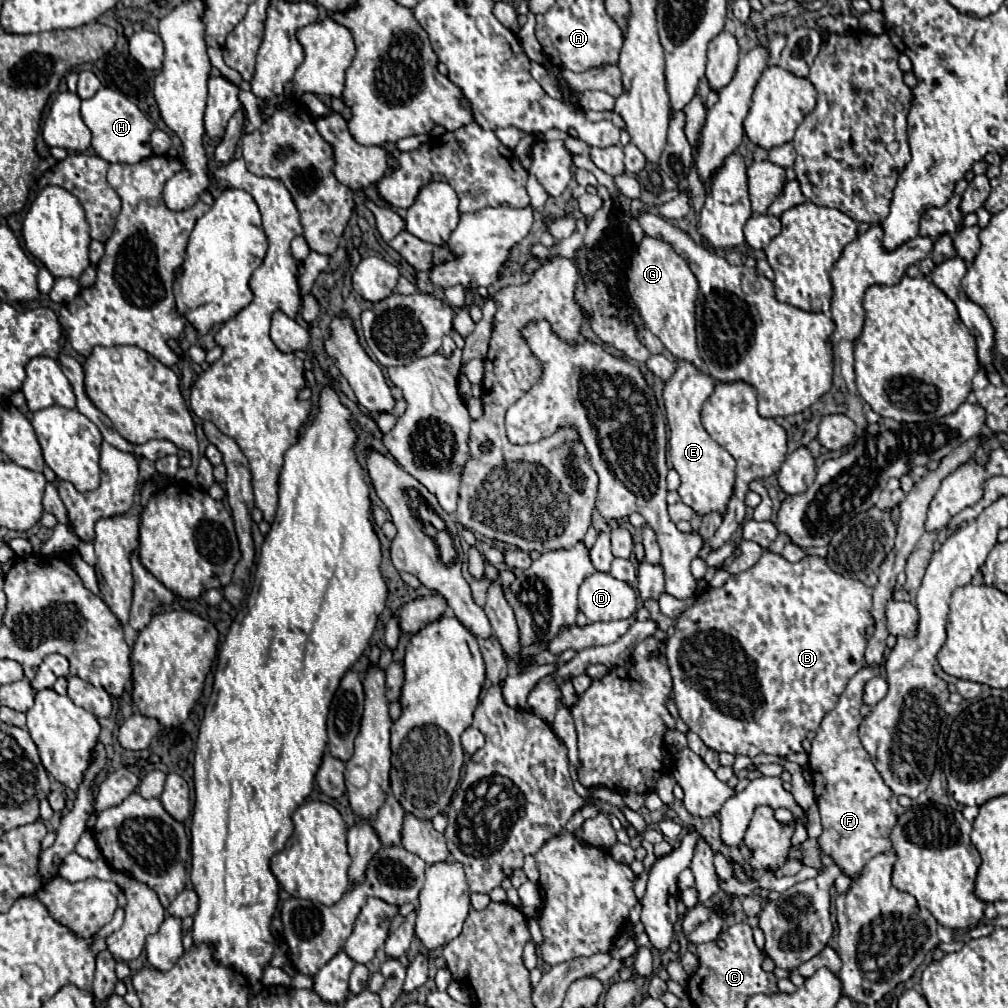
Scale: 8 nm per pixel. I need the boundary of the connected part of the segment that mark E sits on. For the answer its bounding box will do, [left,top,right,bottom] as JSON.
[663,362,735,516]

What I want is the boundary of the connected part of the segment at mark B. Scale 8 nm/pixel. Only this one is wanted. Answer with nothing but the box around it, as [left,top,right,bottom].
[667,550,873,758]

